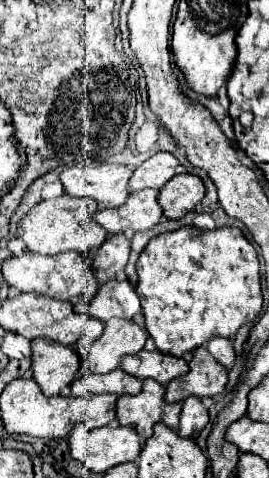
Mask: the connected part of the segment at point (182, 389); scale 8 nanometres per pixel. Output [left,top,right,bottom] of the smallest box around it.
[165,345,227,403]

